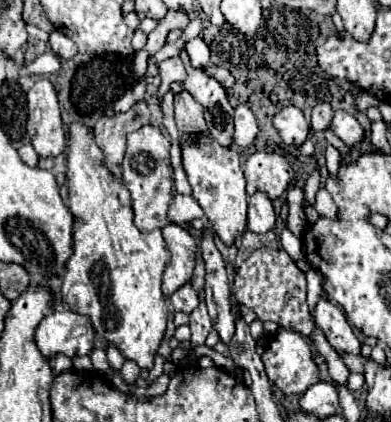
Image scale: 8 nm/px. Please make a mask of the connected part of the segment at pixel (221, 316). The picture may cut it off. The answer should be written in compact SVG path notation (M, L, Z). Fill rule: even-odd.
M205 230L205 236L201 240L201 252L205 258L205 302L209 316L213 320L213 328L219 332L219 338L223 344L229 344L233 334L235 334L235 324L233 324L233 314L229 308L231 300L231 290L227 284L227 272L225 272L225 262L219 254L219 250L213 244L213 236L209 230Z

